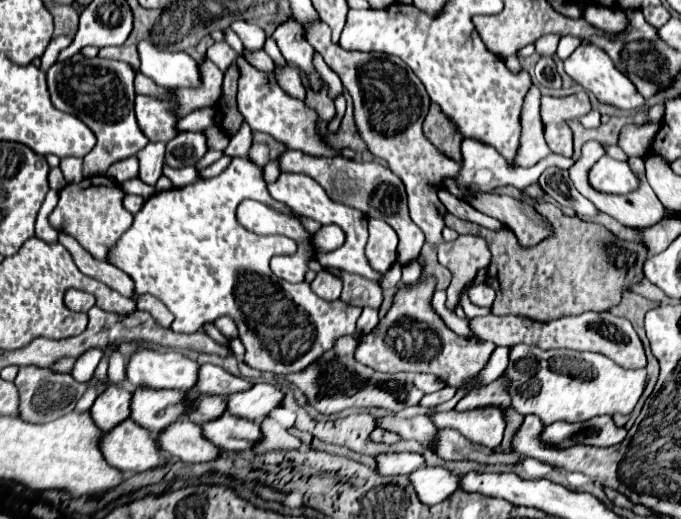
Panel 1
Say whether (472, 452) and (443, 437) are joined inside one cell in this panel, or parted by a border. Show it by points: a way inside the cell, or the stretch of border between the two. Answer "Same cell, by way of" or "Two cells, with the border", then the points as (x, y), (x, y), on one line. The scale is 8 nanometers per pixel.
Same cell, by way of (458, 443)

